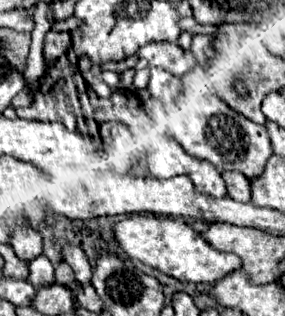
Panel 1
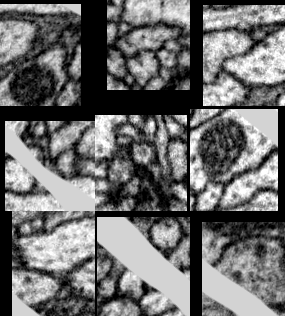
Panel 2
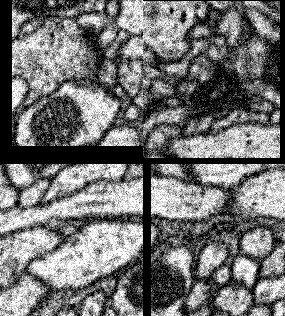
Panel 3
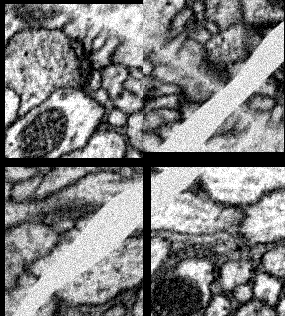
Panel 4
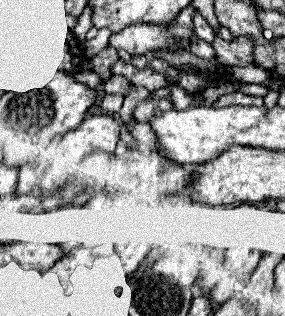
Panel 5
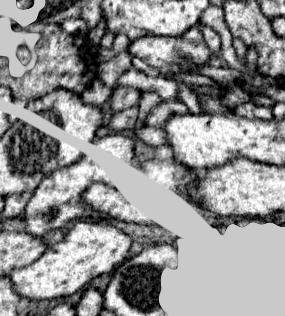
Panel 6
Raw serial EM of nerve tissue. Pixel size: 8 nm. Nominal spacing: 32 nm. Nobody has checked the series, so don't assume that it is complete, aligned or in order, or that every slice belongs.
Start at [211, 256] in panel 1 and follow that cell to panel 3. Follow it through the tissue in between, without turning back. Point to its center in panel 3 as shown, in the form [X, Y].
[101, 249]

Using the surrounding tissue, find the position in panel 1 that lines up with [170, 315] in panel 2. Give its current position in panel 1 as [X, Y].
[4, 304]

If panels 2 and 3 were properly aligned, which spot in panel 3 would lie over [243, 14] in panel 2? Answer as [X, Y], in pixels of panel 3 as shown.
[57, 210]

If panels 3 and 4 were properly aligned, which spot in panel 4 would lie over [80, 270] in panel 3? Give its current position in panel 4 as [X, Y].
[101, 284]

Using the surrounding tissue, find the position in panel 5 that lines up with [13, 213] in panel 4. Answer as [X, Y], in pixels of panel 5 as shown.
[21, 205]

